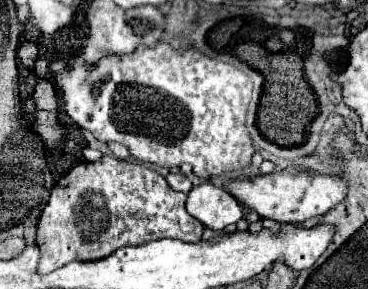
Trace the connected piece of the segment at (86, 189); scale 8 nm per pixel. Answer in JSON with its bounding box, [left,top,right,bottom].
[36,156,204,272]

